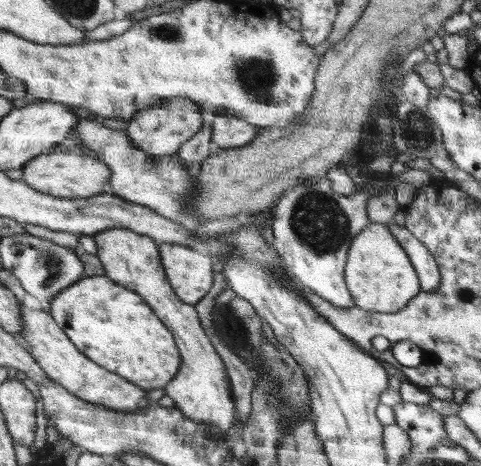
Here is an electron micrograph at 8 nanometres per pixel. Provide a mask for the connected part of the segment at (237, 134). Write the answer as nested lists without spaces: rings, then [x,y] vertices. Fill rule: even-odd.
[[[217,115],[212,126],[210,155],[223,148],[237,148],[248,145],[257,138],[259,129],[243,119],[229,115]]]

